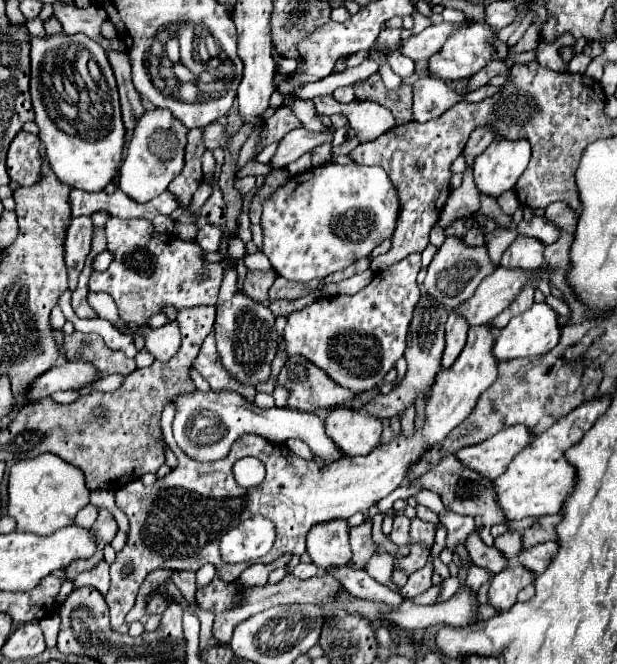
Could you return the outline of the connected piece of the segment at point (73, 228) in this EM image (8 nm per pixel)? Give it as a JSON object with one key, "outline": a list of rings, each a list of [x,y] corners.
{"outline":[[[74,217],[70,221],[70,227],[66,229],[66,241],[64,241],[64,261],[68,267],[68,283],[74,291],[78,275],[84,267],[84,259],[90,251],[92,241],[92,221],[90,217]]]}

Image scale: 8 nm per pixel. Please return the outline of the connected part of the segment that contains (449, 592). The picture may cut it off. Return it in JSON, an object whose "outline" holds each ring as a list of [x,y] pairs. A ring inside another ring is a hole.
{"outline":[[[452,576],[444,580],[441,584],[442,591],[440,592],[440,597],[438,597],[436,603],[450,599],[450,597],[452,597],[460,587],[458,578]]]}

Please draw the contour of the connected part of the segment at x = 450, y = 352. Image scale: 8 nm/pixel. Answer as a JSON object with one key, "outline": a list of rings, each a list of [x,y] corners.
{"outline":[[[452,309],[448,313],[448,321],[446,321],[446,349],[444,349],[444,355],[442,355],[444,369],[450,367],[456,361],[458,353],[464,349],[466,333],[468,333],[468,323],[464,321],[462,315],[458,315]]]}

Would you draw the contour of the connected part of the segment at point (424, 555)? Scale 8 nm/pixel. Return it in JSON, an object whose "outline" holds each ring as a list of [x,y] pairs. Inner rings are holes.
{"outline":[[[414,517],[410,523],[410,553],[404,557],[394,557],[394,569],[404,571],[408,575],[422,569],[428,561],[430,547],[434,543],[434,531],[436,527],[432,523]]]}

